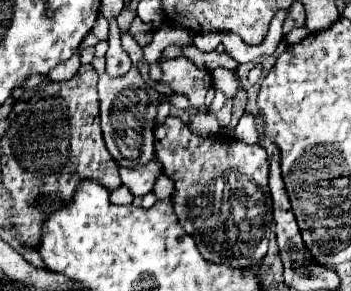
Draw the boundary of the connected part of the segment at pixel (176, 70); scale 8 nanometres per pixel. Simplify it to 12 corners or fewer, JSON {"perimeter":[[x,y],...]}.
{"perimeter":[[187,57],[161,59],[161,83],[201,109],[211,73]]}

